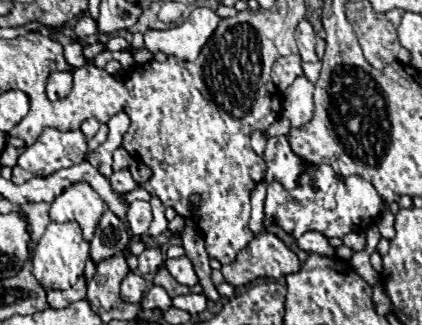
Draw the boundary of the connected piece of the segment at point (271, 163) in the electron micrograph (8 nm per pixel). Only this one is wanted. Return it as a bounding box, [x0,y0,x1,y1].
[264,137,304,189]

